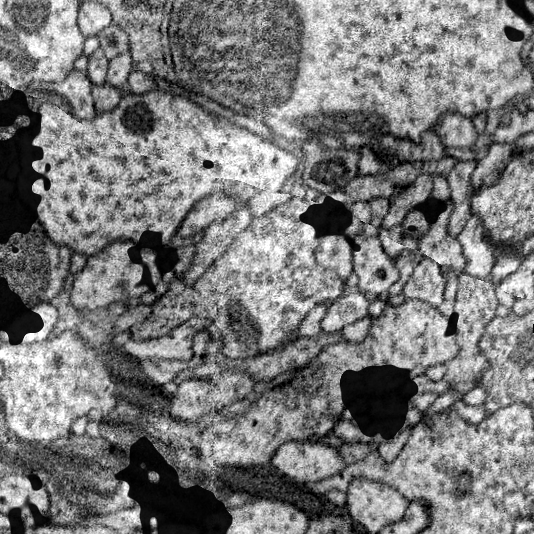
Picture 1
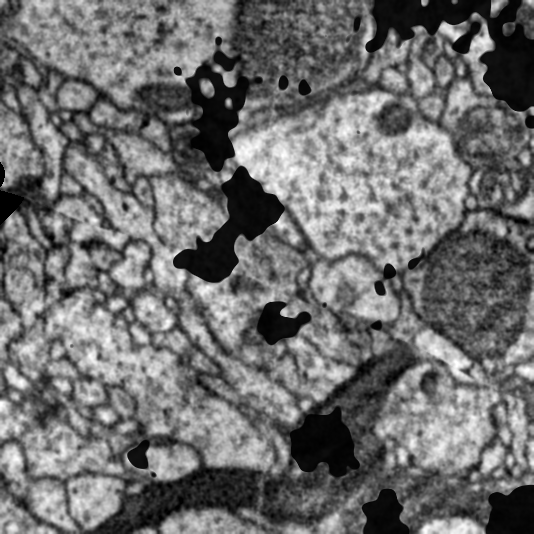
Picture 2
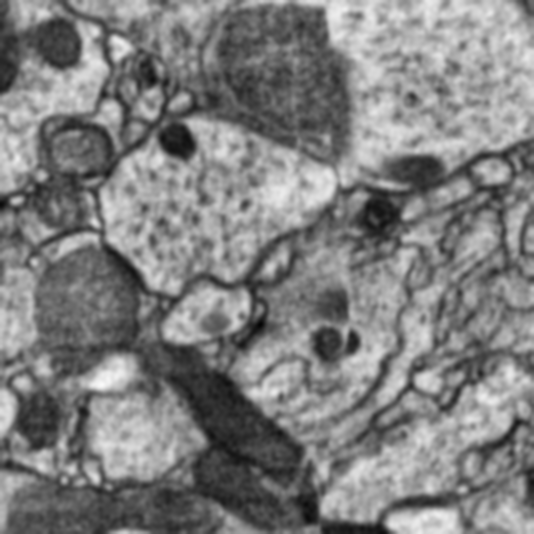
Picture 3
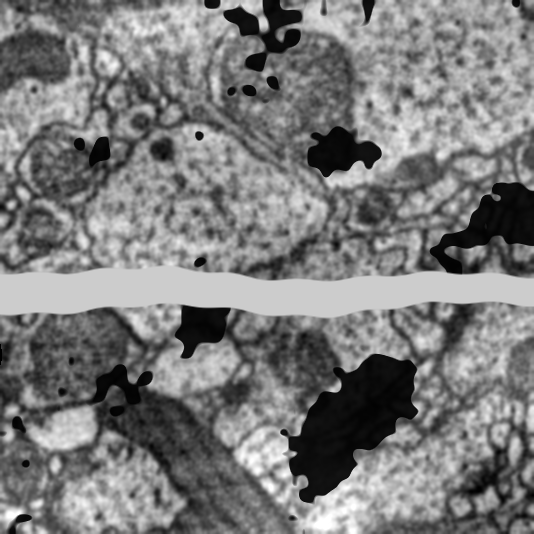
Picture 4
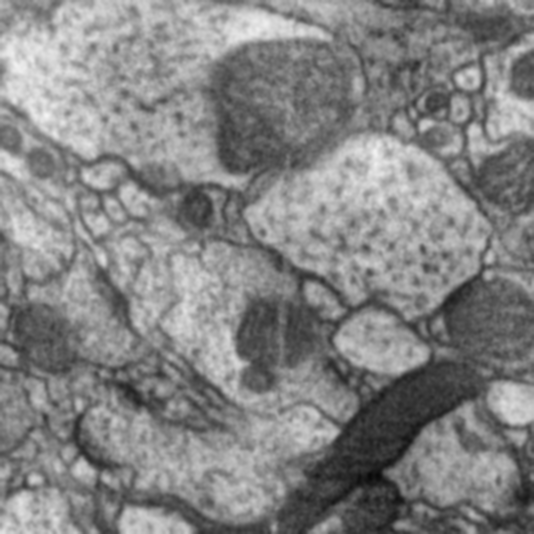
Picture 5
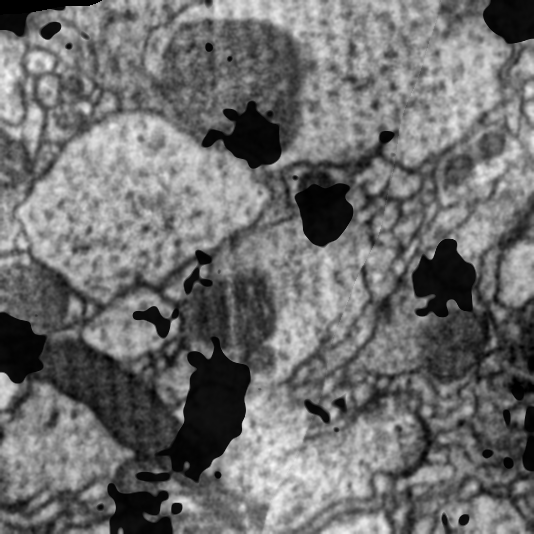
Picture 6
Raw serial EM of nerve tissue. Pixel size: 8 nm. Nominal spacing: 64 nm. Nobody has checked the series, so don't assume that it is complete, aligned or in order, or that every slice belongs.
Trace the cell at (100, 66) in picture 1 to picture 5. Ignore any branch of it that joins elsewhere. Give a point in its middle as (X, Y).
(461, 111)

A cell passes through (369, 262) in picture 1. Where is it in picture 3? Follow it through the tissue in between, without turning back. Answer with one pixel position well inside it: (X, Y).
(456, 340)

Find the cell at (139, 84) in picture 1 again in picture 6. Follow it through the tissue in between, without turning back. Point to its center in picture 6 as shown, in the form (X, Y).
(109, 102)

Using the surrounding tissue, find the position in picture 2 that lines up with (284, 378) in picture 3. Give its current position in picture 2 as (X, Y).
(303, 359)

